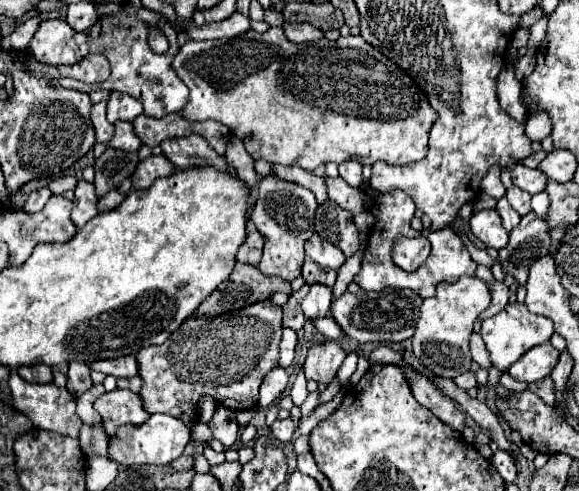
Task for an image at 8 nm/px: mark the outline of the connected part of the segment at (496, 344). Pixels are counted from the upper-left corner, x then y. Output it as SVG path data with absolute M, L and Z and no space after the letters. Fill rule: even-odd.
M509 303L495 317L483 319L483 325L481 325L479 333L485 341L487 351L489 351L491 365L499 371L507 371L525 351L529 351L535 345L541 345L541 343L549 341L549 337L553 335L553 323L547 317L529 313L529 309L523 303L513 303L513 305Z

